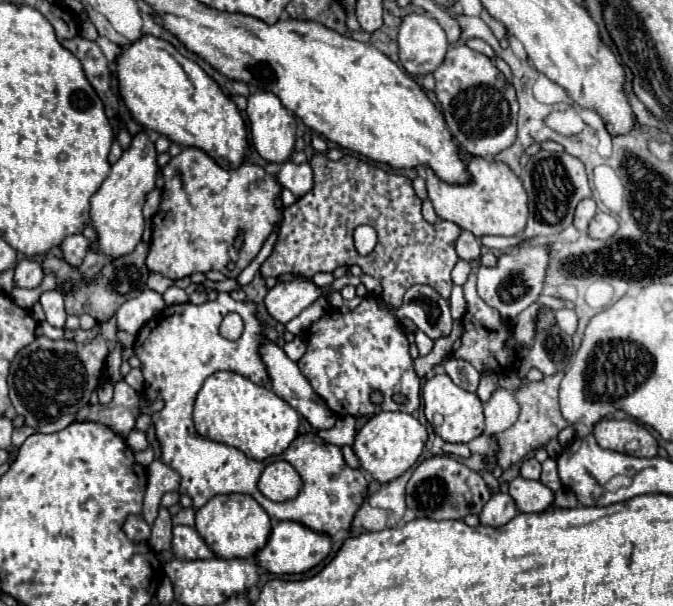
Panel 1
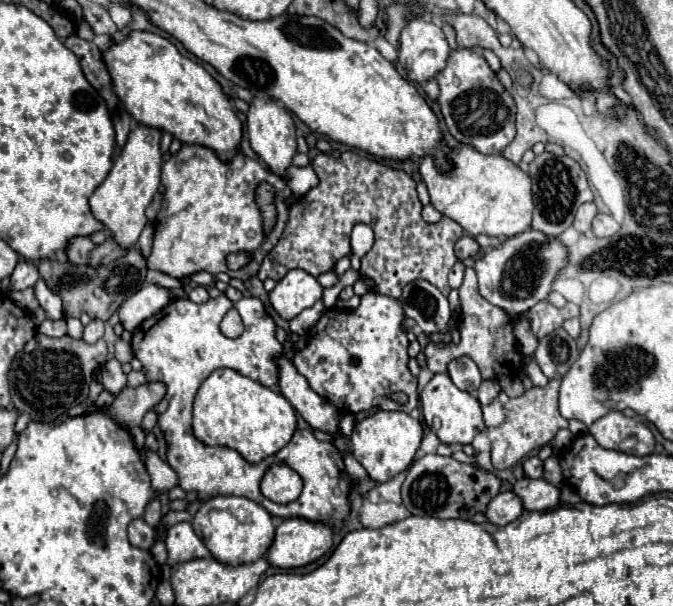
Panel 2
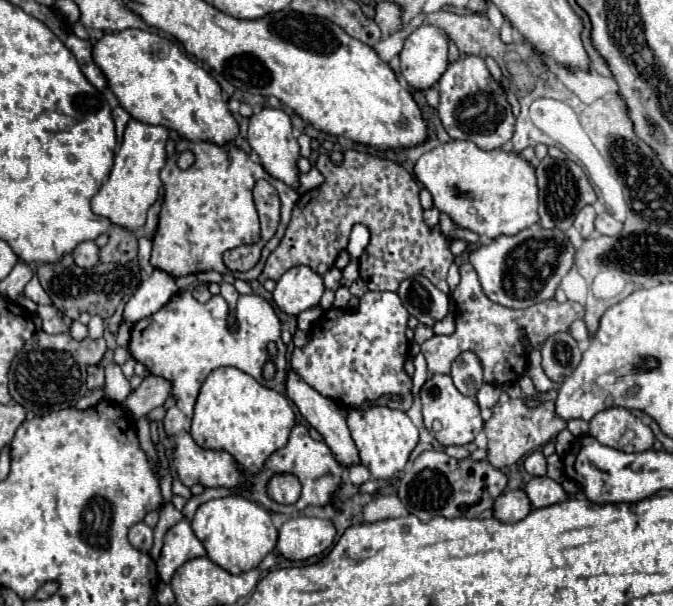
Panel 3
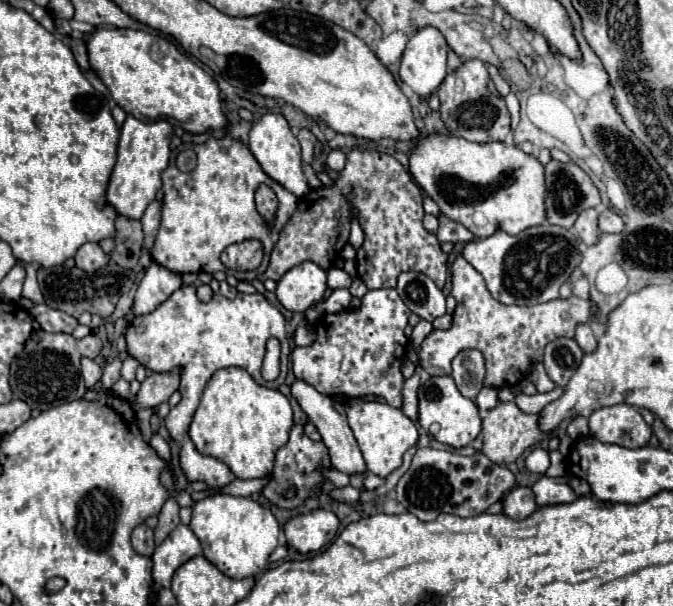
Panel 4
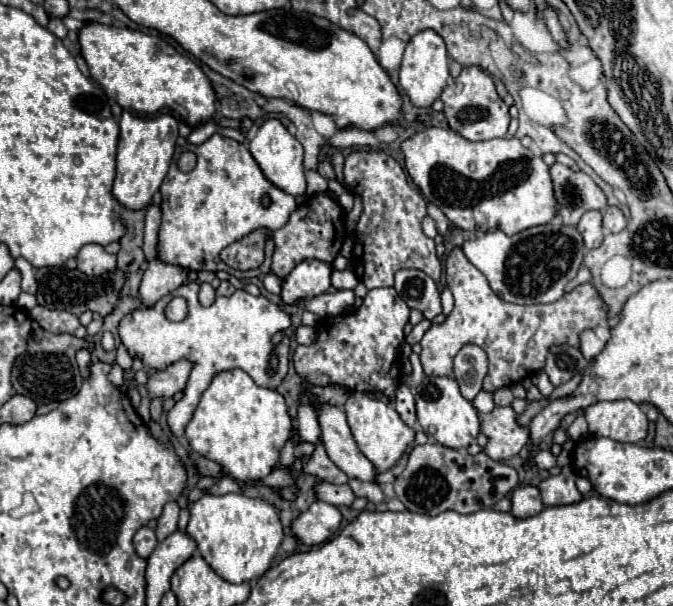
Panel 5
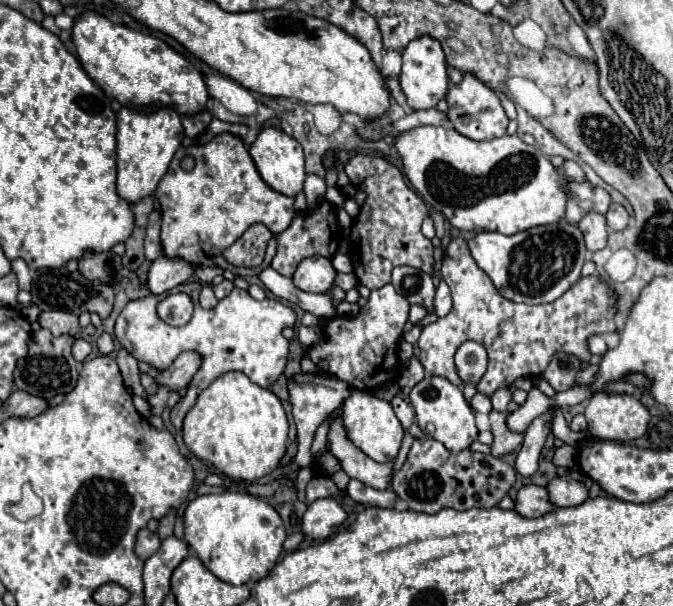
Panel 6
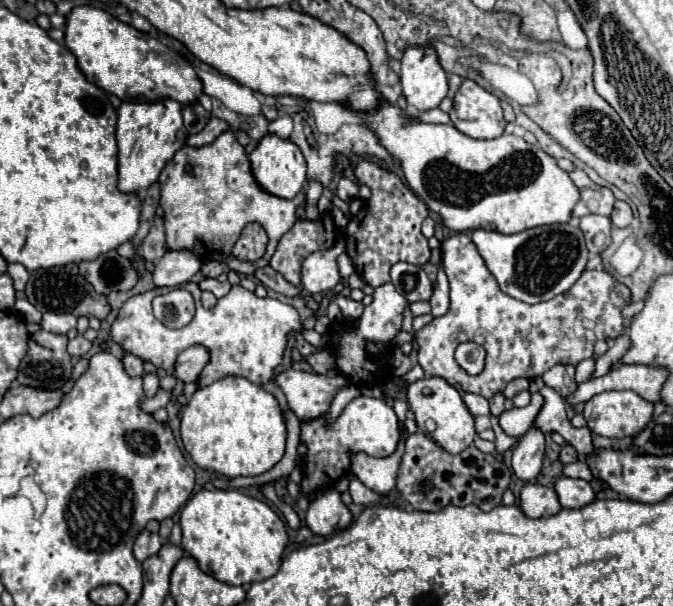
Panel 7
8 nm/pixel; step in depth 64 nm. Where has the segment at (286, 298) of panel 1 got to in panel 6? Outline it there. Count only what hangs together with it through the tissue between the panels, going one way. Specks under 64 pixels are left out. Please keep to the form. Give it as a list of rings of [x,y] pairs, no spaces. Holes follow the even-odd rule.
[[[312,256],[300,262],[296,274],[294,274],[294,284],[304,290],[304,292],[328,292],[334,286],[336,270],[330,262],[330,258],[324,256]]]

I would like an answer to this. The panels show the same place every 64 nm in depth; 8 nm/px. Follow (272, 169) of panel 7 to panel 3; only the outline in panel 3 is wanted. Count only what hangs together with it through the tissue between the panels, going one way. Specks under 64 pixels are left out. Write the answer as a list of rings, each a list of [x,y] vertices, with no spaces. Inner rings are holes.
[[[262,108],[258,114],[254,114],[250,118],[248,144],[258,154],[264,170],[270,176],[282,180],[284,184],[288,184],[294,190],[300,188],[300,180],[298,180],[300,170],[296,166],[296,160],[300,158],[300,148],[298,148],[294,134],[292,134],[292,124],[290,124],[288,114],[284,114],[282,110],[276,110],[276,108]]]

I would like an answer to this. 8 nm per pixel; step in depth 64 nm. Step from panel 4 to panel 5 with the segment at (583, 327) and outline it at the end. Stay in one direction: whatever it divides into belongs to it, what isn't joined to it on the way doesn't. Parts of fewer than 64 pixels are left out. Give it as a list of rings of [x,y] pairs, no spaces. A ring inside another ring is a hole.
[[[592,330],[582,332],[582,336],[580,336],[580,350],[582,350],[584,358],[594,358],[594,356],[598,356],[598,354],[602,352],[602,348],[604,348],[604,342],[598,340]]]

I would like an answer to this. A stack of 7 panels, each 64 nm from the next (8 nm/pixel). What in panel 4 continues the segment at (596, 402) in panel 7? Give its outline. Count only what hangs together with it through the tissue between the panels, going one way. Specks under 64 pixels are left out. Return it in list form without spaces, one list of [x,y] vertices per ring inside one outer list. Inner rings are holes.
[[[614,404],[614,406],[598,408],[590,414],[588,422],[590,422],[590,434],[596,436],[600,442],[620,444],[620,446],[626,446],[626,448],[644,446],[650,440],[650,434],[652,434],[652,428],[644,422],[642,414],[630,404]]]

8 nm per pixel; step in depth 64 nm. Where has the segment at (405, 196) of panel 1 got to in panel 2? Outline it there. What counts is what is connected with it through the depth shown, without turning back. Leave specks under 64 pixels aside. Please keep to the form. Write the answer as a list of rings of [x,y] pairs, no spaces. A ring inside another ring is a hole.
[[[352,150],[344,152],[340,158],[332,158],[330,154],[318,154],[312,162],[312,168],[316,170],[316,174],[320,178],[320,184],[292,204],[290,218],[288,218],[288,224],[284,228],[280,242],[272,248],[272,252],[264,258],[264,262],[260,266],[258,278],[262,282],[266,278],[272,278],[278,282],[292,268],[304,268],[312,276],[320,276],[320,274],[332,270],[334,264],[342,256],[350,256],[350,232],[352,232],[354,224],[364,222],[364,224],[372,226],[372,230],[374,230],[374,246],[362,258],[360,272],[362,272],[362,276],[368,276],[370,280],[374,280],[376,292],[400,298],[402,288],[408,282],[428,280],[444,296],[450,294],[450,286],[448,286],[446,276],[448,276],[448,270],[458,260],[454,256],[454,244],[464,234],[464,230],[450,218],[442,218],[442,222],[438,222],[438,224],[424,222],[420,216],[422,204],[416,198],[416,182],[404,170],[396,170],[392,166],[364,158]]]

